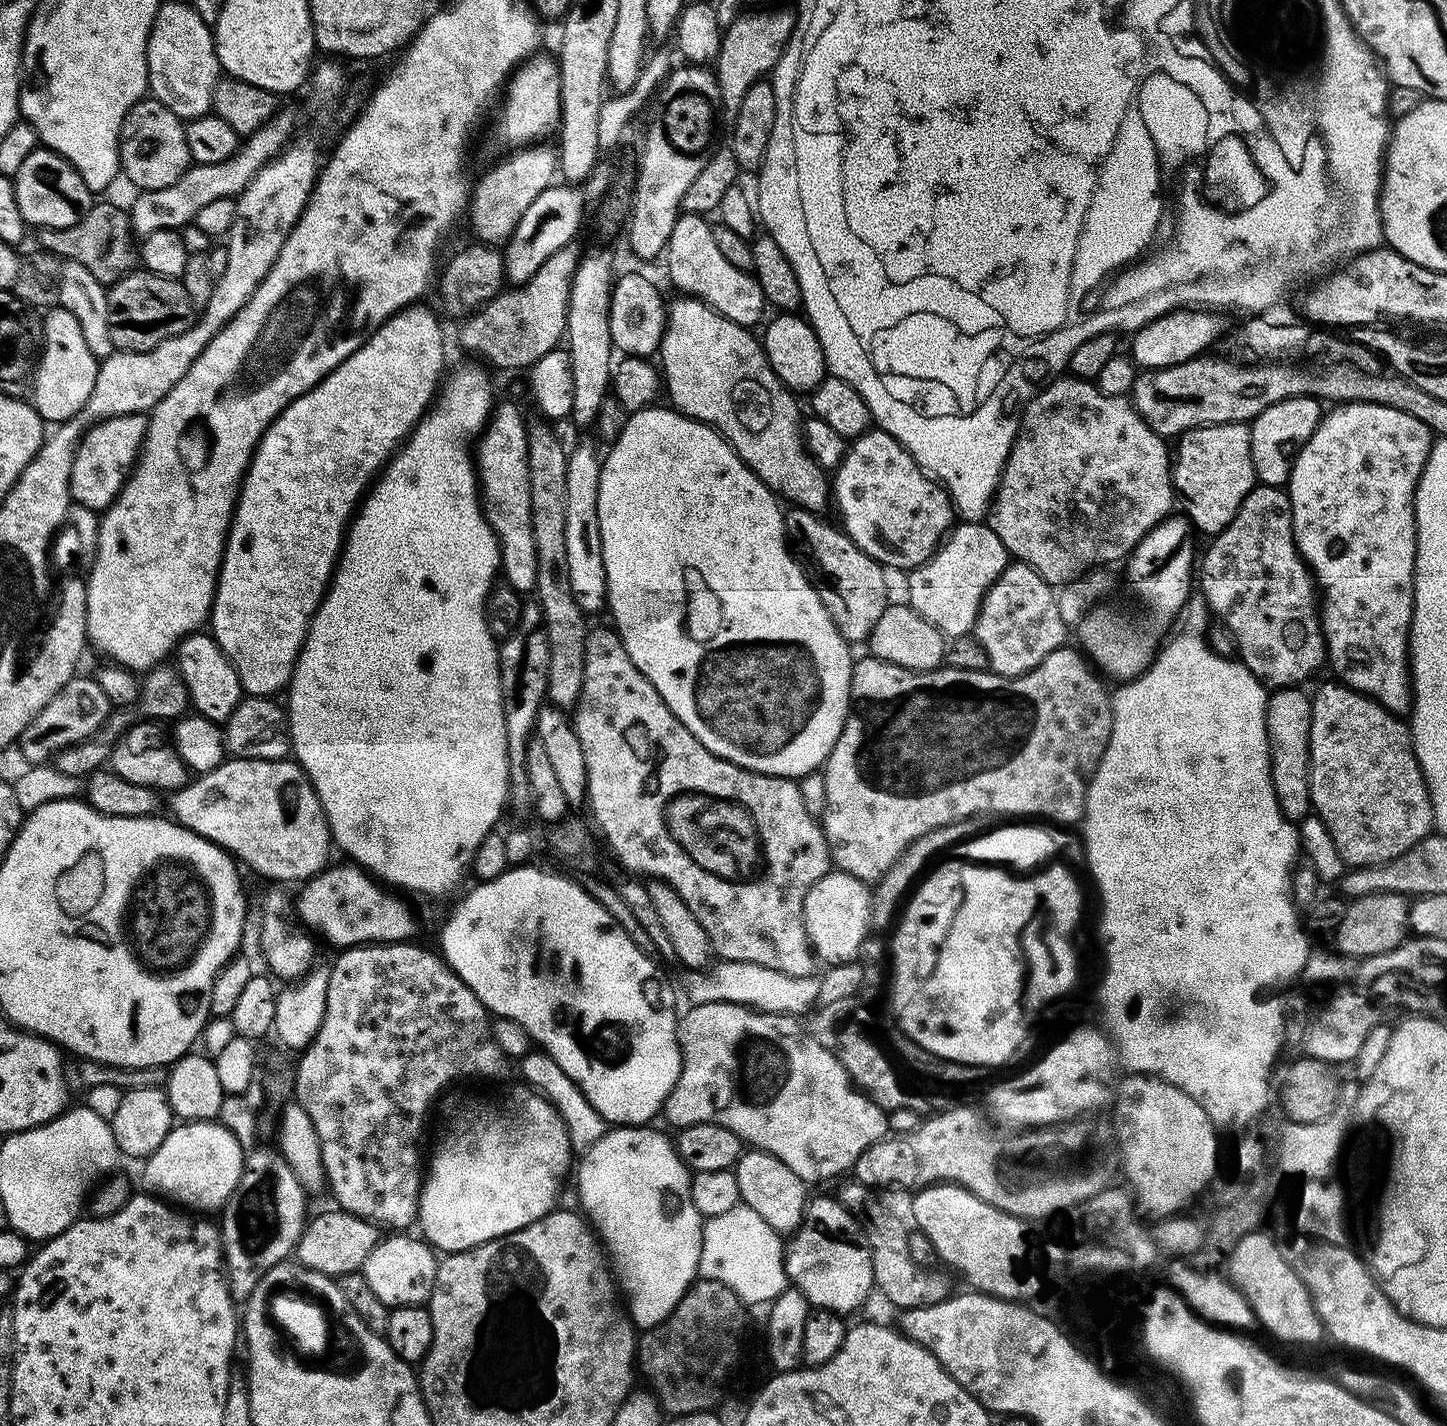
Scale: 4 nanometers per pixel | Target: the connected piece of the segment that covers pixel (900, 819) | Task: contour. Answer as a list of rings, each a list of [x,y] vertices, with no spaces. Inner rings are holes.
[[[1065,646],[1054,650],[1054,654],[1046,654],[1046,658],[1042,658],[1042,662],[1034,666],[1034,670],[1021,676],[1000,676],[991,670],[979,672],[947,666],[933,668],[930,672],[915,672],[879,660],[877,656],[871,654],[864,654],[861,660],[859,657],[852,665],[854,707],[848,713],[848,721],[842,726],[838,742],[834,742],[834,750],[830,750],[827,760],[822,765],[826,782],[826,806],[822,827],[833,865],[839,871],[858,878],[863,884],[872,886],[884,877],[886,870],[890,870],[896,859],[922,834],[930,834],[947,824],[957,824],[960,820],[980,818],[983,812],[1005,812],[1008,816],[1016,816],[1012,818],[1049,816],[1060,824],[1072,824],[1075,820],[1076,823],[1083,821],[1088,782],[1096,773],[1102,754],[1110,742],[1112,702],[1109,689],[1104,689],[1105,681],[1093,671],[1089,661],[1075,647],[1073,648]]]

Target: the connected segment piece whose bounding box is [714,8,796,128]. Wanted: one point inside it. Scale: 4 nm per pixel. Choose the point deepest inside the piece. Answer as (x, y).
(752, 45)

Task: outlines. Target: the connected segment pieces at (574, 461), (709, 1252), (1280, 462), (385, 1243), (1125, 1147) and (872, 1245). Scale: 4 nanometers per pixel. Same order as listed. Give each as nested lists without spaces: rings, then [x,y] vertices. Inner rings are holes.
[[[580,444],[568,453],[566,466],[566,559],[570,566],[570,590],[584,613],[592,614],[605,607],[606,568],[602,562],[602,534],[598,526],[598,482],[600,481],[601,453],[596,453],[588,444]]]
[[[741,1204],[726,1214],[705,1221],[699,1273],[707,1280],[722,1282],[739,1295],[745,1305],[769,1303],[790,1286],[784,1268],[784,1242],[779,1233]]]
[[[1291,396],[1282,402],[1274,402],[1274,406],[1266,406],[1262,414],[1250,421],[1250,458],[1259,483],[1269,484],[1272,488],[1287,485],[1292,461],[1320,425],[1320,407],[1321,401],[1315,396]]]
[[[392,1234],[392,1237],[381,1239],[379,1244],[370,1250],[366,1258],[362,1275],[366,1286],[374,1290],[378,1298],[388,1305],[389,1309],[402,1306],[427,1305],[432,1298],[436,1285],[436,1269],[438,1256],[431,1244],[423,1239],[408,1236],[412,1234]]]
[[[1132,1074],[1127,1077],[1129,1080],[1119,1085],[1118,1095],[1114,1103],[1114,1111],[1116,1110],[1116,1140],[1120,1143],[1118,1147],[1118,1160],[1122,1165],[1122,1172],[1128,1175],[1131,1191],[1144,1202],[1148,1208],[1153,1208],[1159,1214],[1176,1214],[1184,1208],[1208,1183],[1212,1180],[1212,1175],[1216,1172],[1216,1159],[1220,1156],[1220,1144],[1216,1141],[1218,1129],[1212,1120],[1206,1114],[1206,1110],[1202,1110],[1202,1106],[1198,1106],[1198,1102],[1194,1102],[1194,1098],[1190,1098],[1190,1094],[1186,1094],[1182,1090],[1178,1090],[1178,1086],[1174,1086],[1170,1082],[1160,1079],[1158,1076],[1146,1076],[1143,1074]]]
[[[855,1182],[842,1185],[840,1192],[838,1191],[840,1203],[862,1217],[864,1239],[872,1255],[872,1279],[878,1292],[881,1292],[896,1310],[921,1308],[947,1300],[953,1291],[952,1284],[948,1281],[949,1273],[921,1270],[917,1267],[907,1252],[909,1229],[904,1229],[904,1224],[898,1217],[891,1216],[878,1201],[868,1200],[868,1196],[869,1189]]]

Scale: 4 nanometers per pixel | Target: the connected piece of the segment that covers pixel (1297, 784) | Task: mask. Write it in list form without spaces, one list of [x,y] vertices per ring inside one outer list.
[[[1303,687],[1277,688],[1268,697],[1266,706],[1266,734],[1272,767],[1272,785],[1278,806],[1286,819],[1299,822],[1313,811],[1308,789],[1308,763],[1310,762],[1310,718],[1312,702]]]

